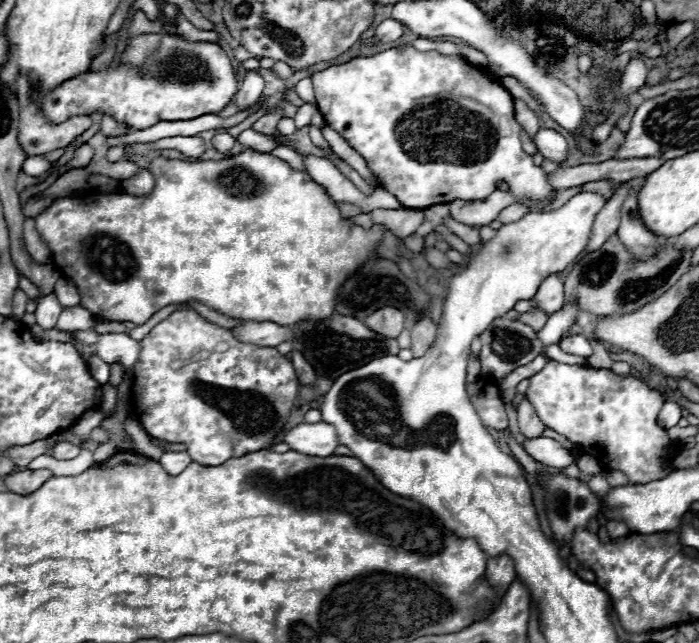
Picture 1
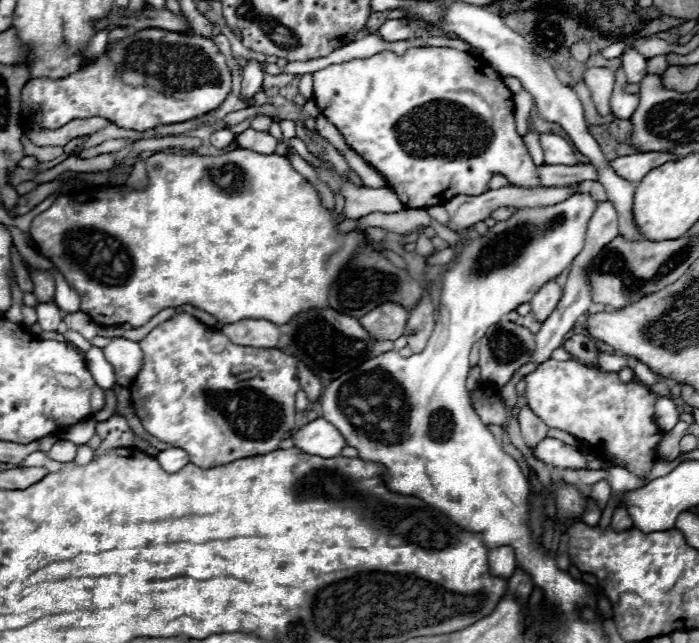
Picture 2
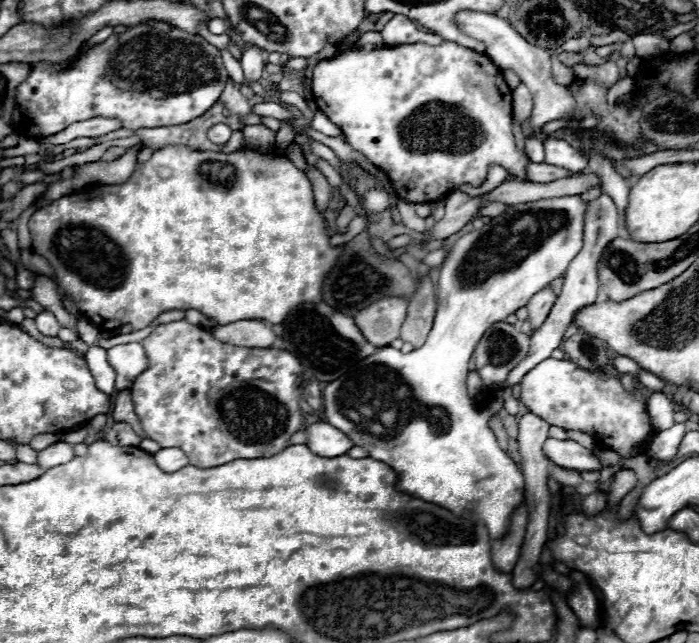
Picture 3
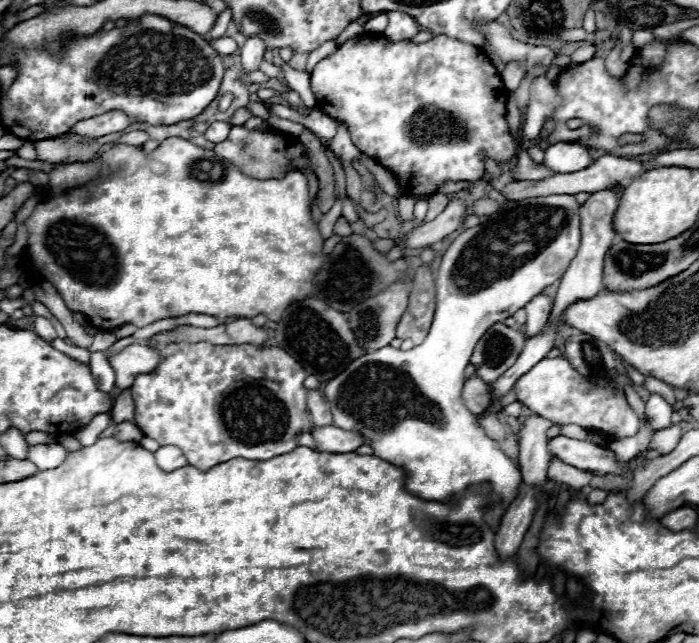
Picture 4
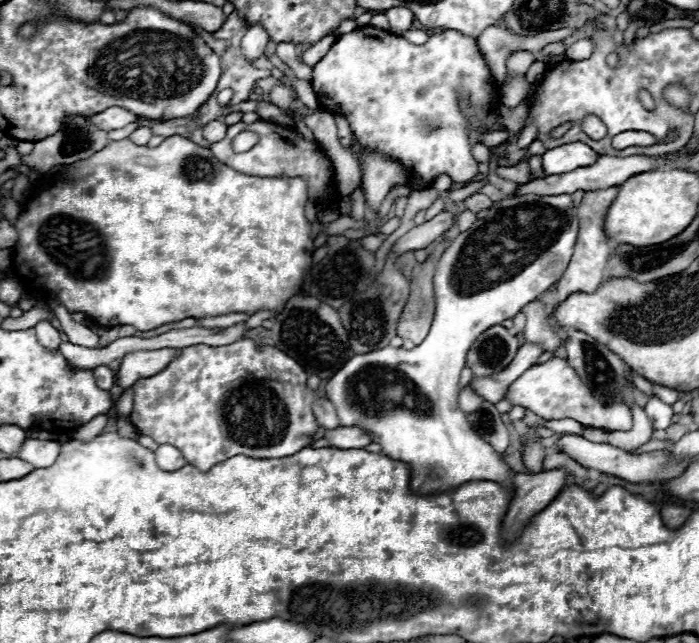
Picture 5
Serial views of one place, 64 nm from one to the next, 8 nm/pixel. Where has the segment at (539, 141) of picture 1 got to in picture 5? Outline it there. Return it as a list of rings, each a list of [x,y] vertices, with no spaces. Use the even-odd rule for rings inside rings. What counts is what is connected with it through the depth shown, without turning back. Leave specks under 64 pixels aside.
[[[584,142],[562,144],[542,154],[542,168],[546,170],[546,174],[566,174],[580,166],[590,166],[592,162],[596,162],[598,156],[600,154],[596,154]]]

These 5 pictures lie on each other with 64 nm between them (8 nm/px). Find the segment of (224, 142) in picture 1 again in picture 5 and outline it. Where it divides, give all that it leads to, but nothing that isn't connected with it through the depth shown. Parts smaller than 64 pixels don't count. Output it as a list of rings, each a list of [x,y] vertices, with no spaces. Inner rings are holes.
[[[214,120],[214,122],[206,124],[206,128],[204,128],[204,138],[206,138],[208,142],[220,142],[220,140],[226,136],[226,130],[228,130],[228,126],[226,126],[224,122]]]

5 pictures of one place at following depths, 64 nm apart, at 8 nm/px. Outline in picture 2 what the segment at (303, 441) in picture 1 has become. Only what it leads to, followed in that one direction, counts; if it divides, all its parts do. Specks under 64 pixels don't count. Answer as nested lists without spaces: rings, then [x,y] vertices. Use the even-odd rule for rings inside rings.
[[[324,418],[308,422],[292,432],[290,436],[294,446],[306,454],[314,454],[320,458],[334,458],[346,446],[342,434]]]

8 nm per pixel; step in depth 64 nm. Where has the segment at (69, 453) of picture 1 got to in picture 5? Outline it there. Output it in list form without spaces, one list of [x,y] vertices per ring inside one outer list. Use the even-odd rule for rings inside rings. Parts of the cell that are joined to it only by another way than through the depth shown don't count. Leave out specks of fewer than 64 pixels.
[[[26,440],[18,458],[30,462],[34,468],[48,468],[56,462],[58,456],[60,456],[60,444],[58,442]]]

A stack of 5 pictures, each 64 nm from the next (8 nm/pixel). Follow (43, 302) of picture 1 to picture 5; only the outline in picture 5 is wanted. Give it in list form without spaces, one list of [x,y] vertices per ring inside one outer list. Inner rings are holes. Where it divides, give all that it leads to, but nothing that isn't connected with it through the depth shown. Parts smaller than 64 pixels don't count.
[[[40,320],[34,328],[36,328],[38,340],[40,340],[42,346],[46,346],[46,348],[50,348],[50,350],[58,350],[60,334],[58,334],[58,330],[56,330],[48,320]]]

